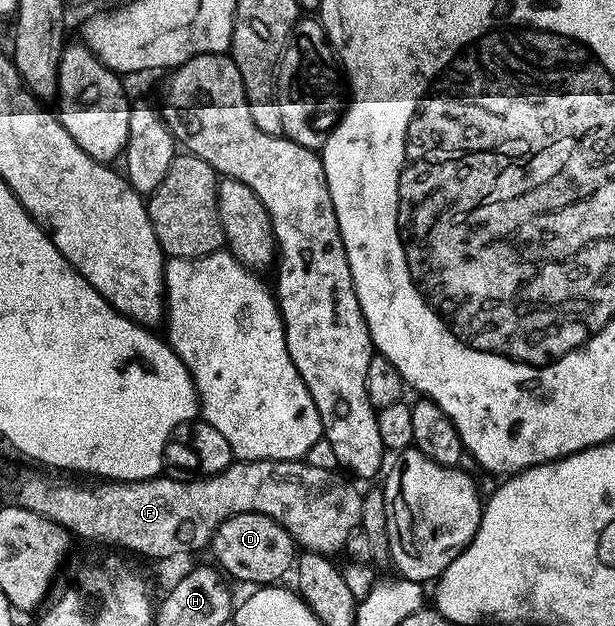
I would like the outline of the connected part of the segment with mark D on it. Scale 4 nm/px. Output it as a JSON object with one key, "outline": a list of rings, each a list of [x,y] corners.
{"outline":[[[242,513],[222,521],[212,535],[211,551],[221,572],[251,585],[279,584],[283,580],[280,578],[293,570],[298,558],[298,545],[290,533],[278,521],[258,513]]]}

